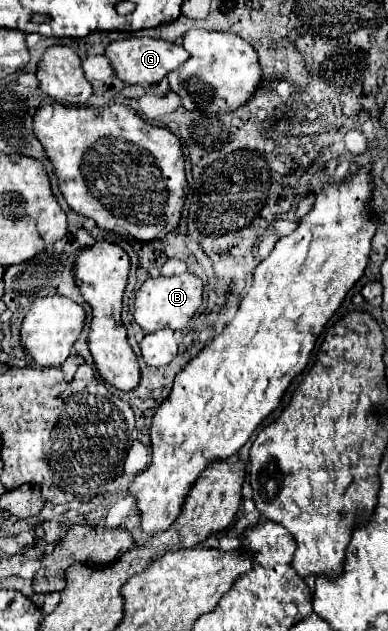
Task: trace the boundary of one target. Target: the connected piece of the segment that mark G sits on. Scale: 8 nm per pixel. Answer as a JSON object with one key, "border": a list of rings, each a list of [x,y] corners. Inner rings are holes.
{"border":[[[132,37],[132,39],[122,39],[122,41],[110,43],[106,47],[106,57],[110,59],[110,63],[116,71],[116,77],[122,79],[124,83],[154,85],[154,83],[162,81],[178,65],[182,65],[190,55],[178,43],[170,43],[164,39],[150,39],[150,37]]]}

